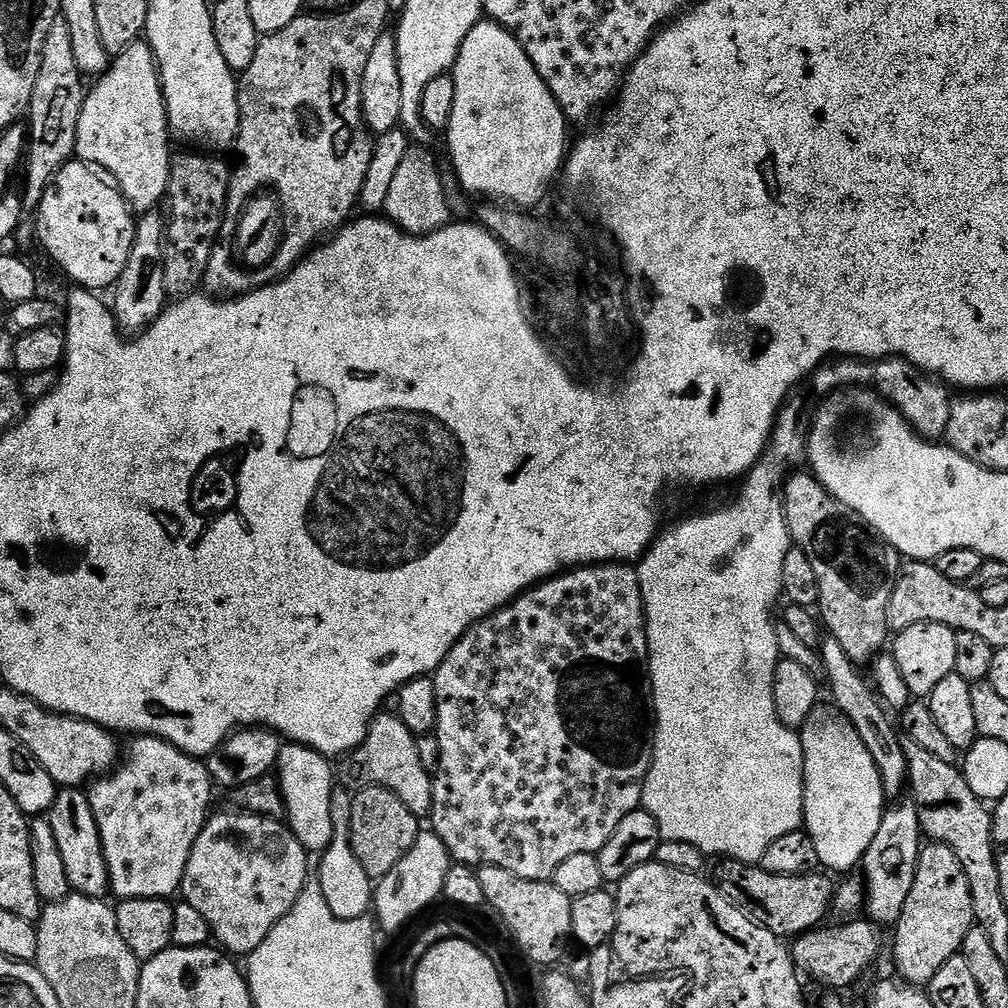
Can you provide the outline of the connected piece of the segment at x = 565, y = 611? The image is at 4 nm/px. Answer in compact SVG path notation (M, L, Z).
M624 562L589 564L562 572L551 580L529 588L505 608L480 620L465 632L462 639L446 654L434 673L438 698L438 722L434 733L440 747L440 765L432 782L431 831L446 846L448 855L458 864L498 866L518 878L551 881L554 870L573 854L599 854L610 842L618 822L637 811L644 799L644 780L652 765L654 747L654 709L652 677L648 670L648 626L640 574Z

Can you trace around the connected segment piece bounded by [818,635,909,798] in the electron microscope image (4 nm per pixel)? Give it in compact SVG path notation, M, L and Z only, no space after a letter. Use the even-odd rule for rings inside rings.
M825 635L820 641L818 651L820 660L824 663L823 677L828 678L828 688L832 691L831 703L848 719L850 726L858 730L858 738L862 738L866 750L870 750L870 758L874 758L874 766L878 766L878 774L882 778L885 797L903 797L909 787L906 750L893 717L892 720L888 717L889 709L876 695L875 687L870 683L869 677L865 673L863 676L860 673L863 671L858 665L847 657L846 650L842 650L838 638Z

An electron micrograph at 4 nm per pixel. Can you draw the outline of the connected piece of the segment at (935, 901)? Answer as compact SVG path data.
M928 842L920 849L918 858L918 870L914 878L914 886L910 889L910 898L906 898L906 906L902 906L902 914L894 925L896 937L892 940L892 960L896 963L895 975L908 986L927 986L950 962L950 958L958 955L966 934L974 926L972 919L972 903L970 902L969 883L966 882L966 874L962 870L962 864L950 850L950 846Z

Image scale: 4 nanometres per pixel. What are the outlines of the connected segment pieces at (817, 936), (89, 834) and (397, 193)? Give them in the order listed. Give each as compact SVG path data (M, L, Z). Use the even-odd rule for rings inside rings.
M852 918L849 924L842 928L828 928L829 926L817 926L808 932L802 932L791 941L790 951L792 960L797 969L805 977L817 980L825 984L828 990L844 990L848 988L868 967L872 959L880 952L880 936L877 925L867 919Z
M78 788L57 791L56 801L48 809L46 818L54 830L58 850L62 853L62 863L66 865L66 878L70 878L73 893L97 898L107 897L110 892L108 867L102 850L102 838L98 834L98 822L94 818L87 791Z
M416 147L408 150L390 186L383 213L391 222L412 235L428 235L451 221L444 182L426 151Z

